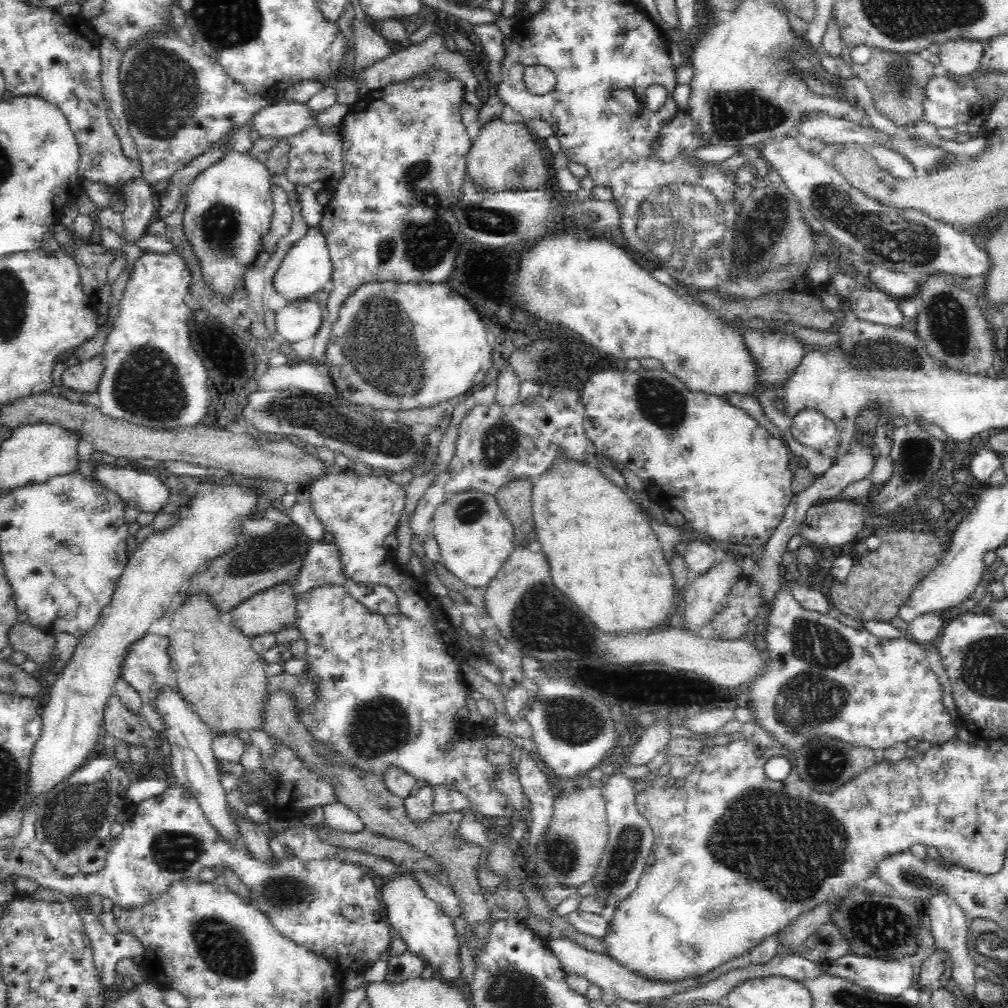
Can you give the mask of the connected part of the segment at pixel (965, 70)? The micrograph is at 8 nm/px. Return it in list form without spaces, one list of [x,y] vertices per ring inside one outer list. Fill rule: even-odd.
[[[947,38],[937,53],[941,72],[956,77],[968,75],[976,68],[982,56],[982,42],[960,38]]]

